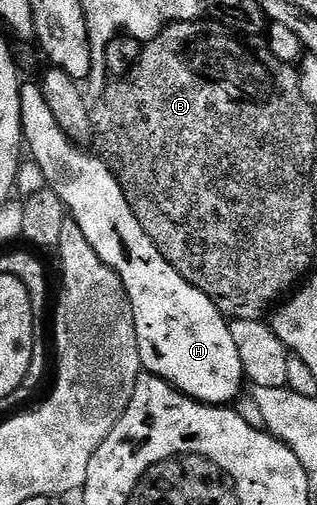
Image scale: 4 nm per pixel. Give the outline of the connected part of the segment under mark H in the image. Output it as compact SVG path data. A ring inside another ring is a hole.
M27 85L23 89L21 98L24 141L27 149L29 151L32 149L31 161L40 167L47 181L54 184L57 196L70 211L71 221L76 223L86 236L86 240L90 240L94 252L98 252L98 256L120 277L126 288L134 312L134 324L138 332L144 370L153 374L155 378L170 383L172 387L185 394L187 398L194 399L195 402L203 402L206 406L232 404L232 401L239 396L240 389L246 386L246 377L242 356L238 356L229 319L220 313L220 309L199 288L186 281L162 256L162 252L152 243L150 236L134 216L124 195L124 189L118 184L112 169L103 157L96 155L95 158L94 155L88 154L92 152L75 145L65 136L61 125L48 107L48 101L44 99L43 89L39 85L30 87Z

